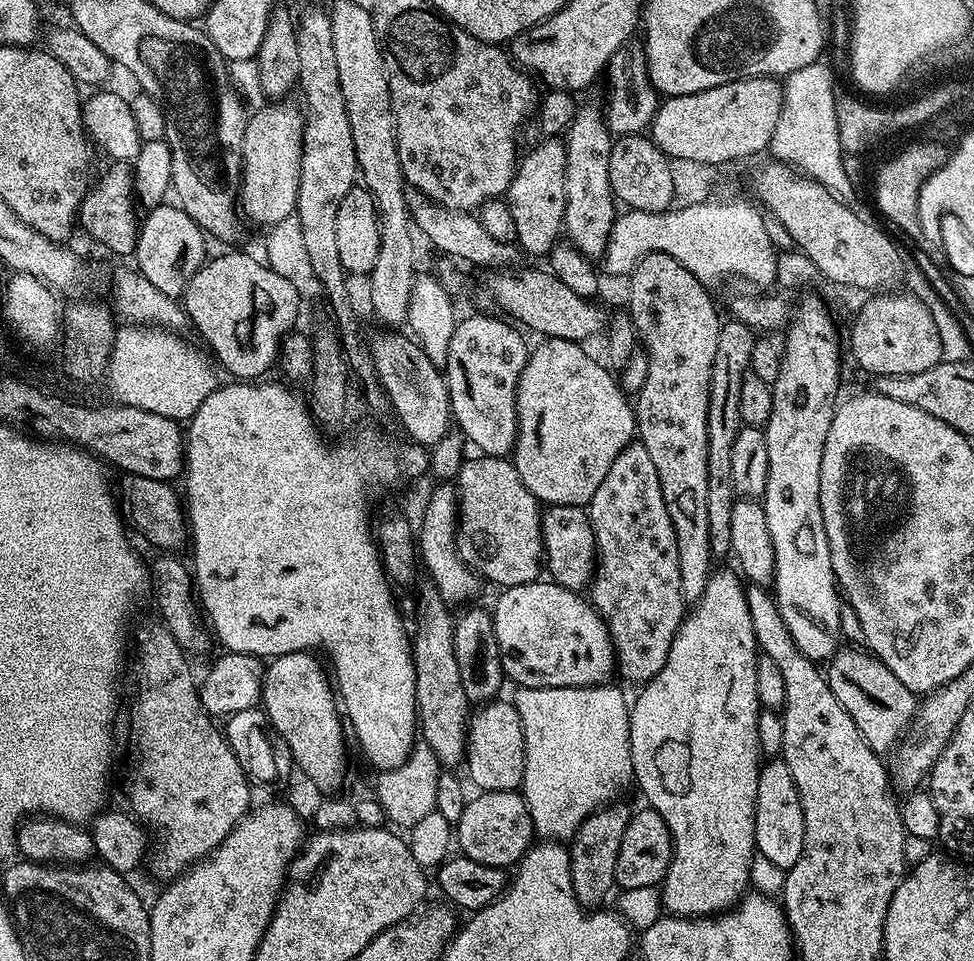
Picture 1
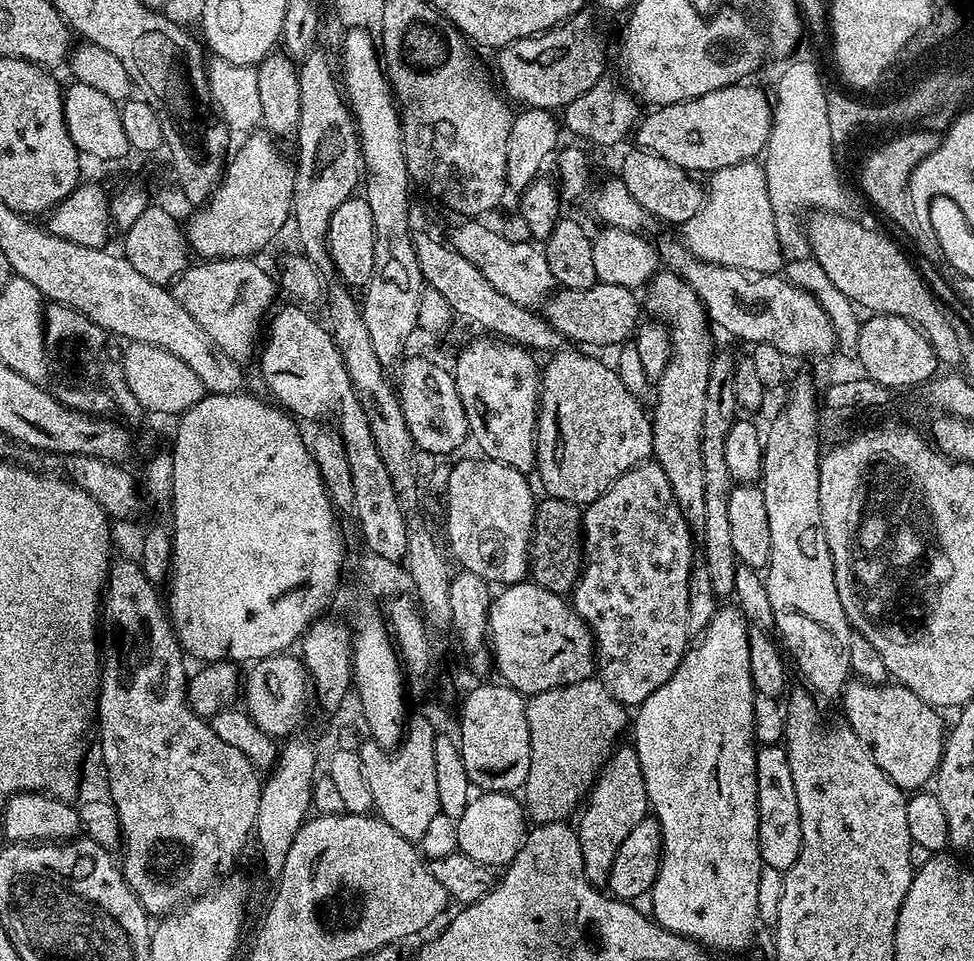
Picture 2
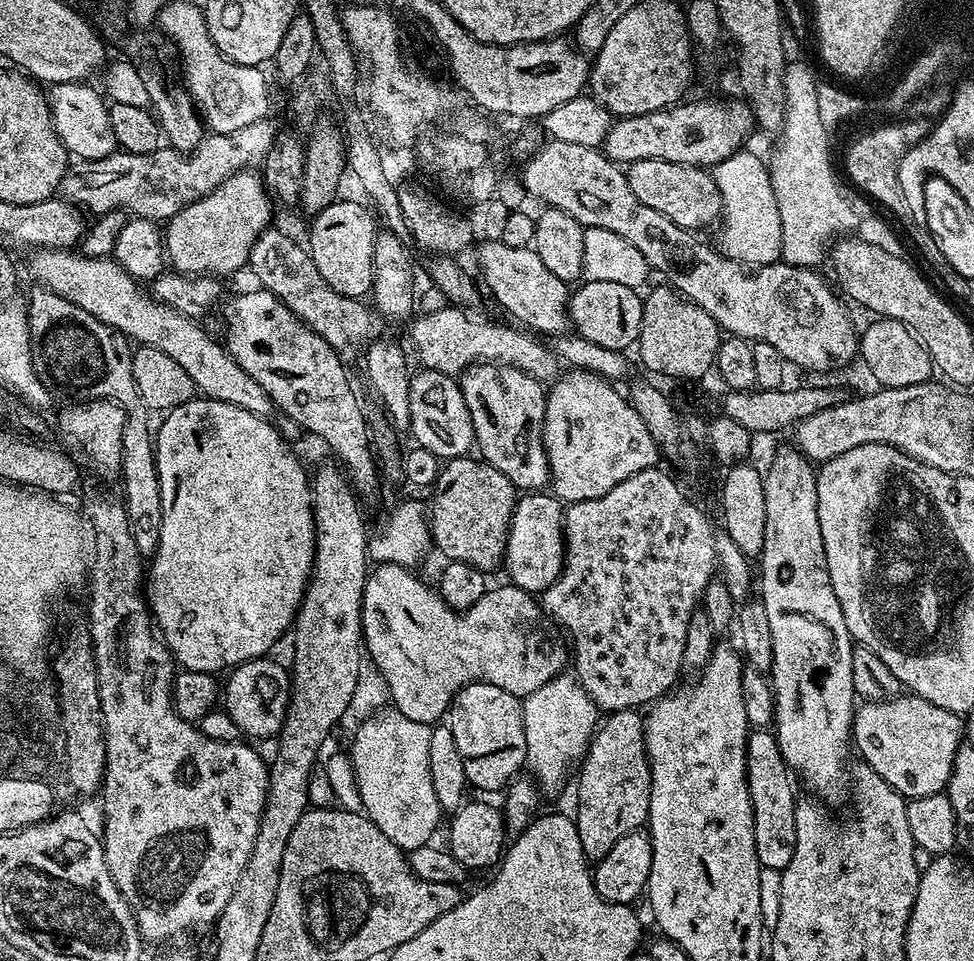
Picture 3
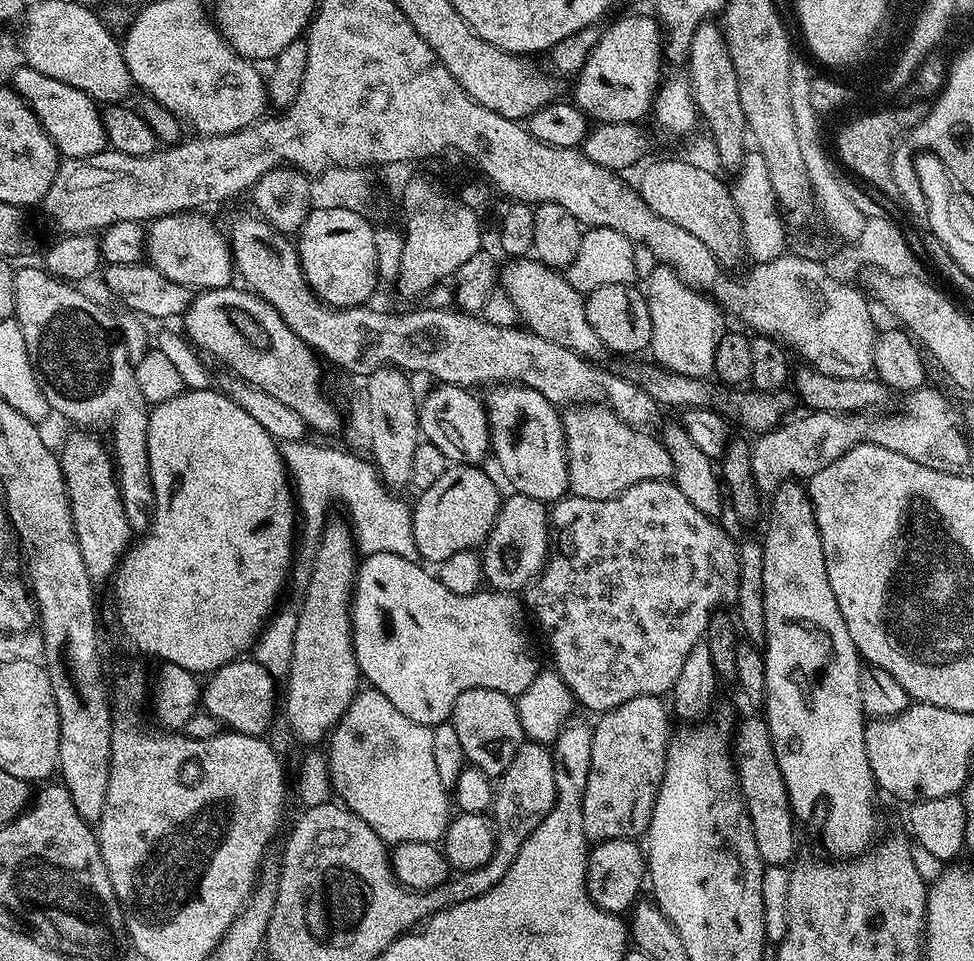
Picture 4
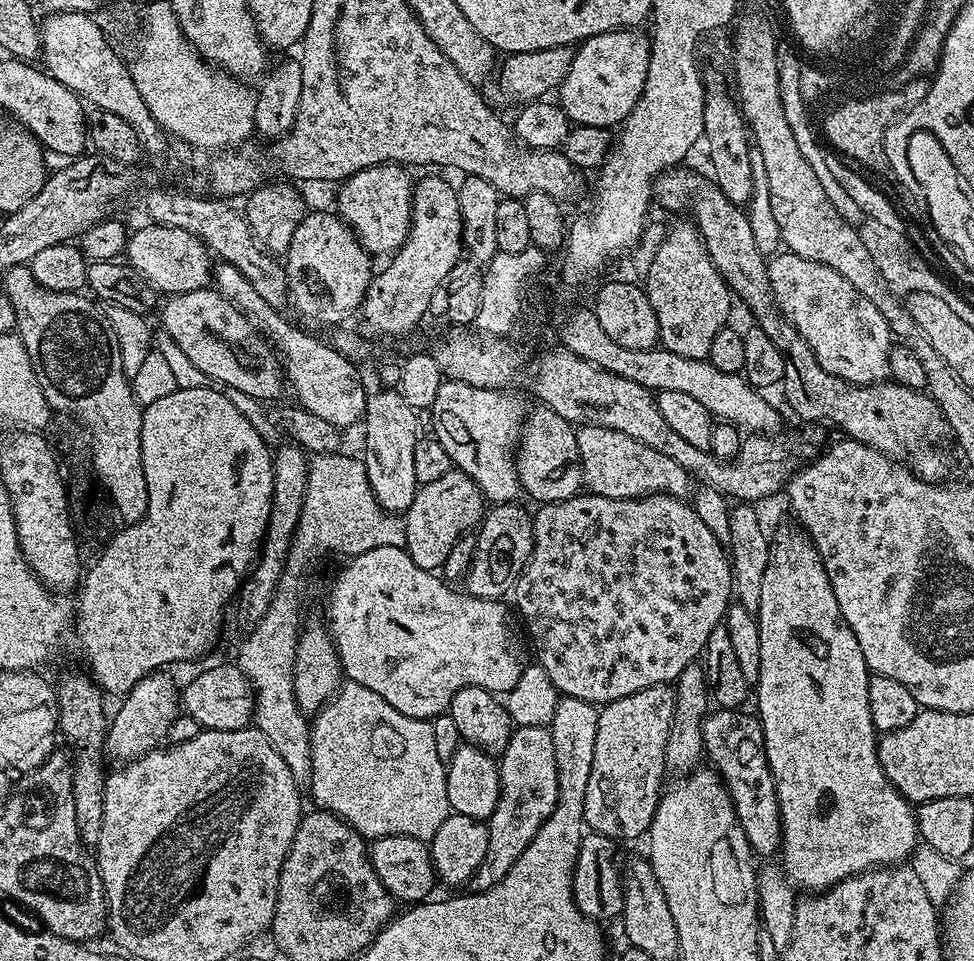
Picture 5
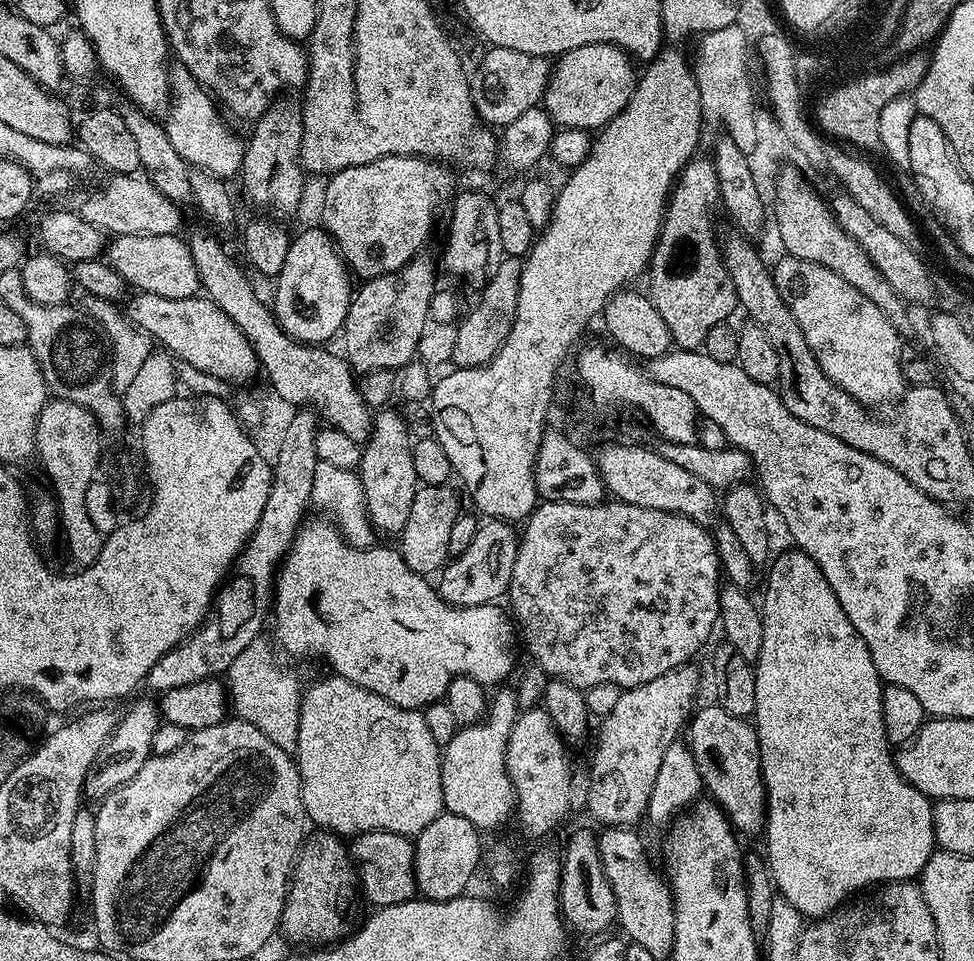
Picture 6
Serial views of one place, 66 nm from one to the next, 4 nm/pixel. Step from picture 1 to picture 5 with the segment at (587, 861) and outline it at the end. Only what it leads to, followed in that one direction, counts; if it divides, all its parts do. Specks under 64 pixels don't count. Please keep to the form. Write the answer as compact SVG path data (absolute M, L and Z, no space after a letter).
M659 684L646 690L638 690L626 698L618 698L599 709L598 734L594 734L594 766L590 766L590 782L586 782L584 799L584 823L597 836L608 836L614 842L636 840L652 827L652 819L662 795L660 783L666 777L664 755L666 738L670 734L670 722L676 701L675 687Z

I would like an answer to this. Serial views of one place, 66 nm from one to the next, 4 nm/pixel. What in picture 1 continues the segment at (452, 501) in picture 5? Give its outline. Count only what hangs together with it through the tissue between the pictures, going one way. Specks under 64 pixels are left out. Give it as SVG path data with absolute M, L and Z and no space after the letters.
M476 454L476 457L465 459L464 465L460 467L460 473L457 474L454 481L454 487L458 493L458 523L456 525L456 554L476 573L477 576L488 580L492 584L500 584L501 589L513 588L514 586L522 586L534 582L542 572L542 565L545 563L544 558L544 535L540 529L540 521L542 519L542 505L539 500L534 498L534 494L530 494L530 490L526 490L526 486L522 482L522 478L518 478L518 472L515 464L511 459L502 456L486 456Z

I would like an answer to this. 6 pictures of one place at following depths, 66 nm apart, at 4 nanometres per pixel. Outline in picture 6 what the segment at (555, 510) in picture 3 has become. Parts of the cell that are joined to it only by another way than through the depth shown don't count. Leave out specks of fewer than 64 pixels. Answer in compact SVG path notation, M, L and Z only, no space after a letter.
M495 518L485 519L477 527L470 546L460 556L451 557L439 573L438 591L445 602L455 608L465 608L499 601L499 596L507 593L518 547L518 532L512 528L515 527L509 521Z

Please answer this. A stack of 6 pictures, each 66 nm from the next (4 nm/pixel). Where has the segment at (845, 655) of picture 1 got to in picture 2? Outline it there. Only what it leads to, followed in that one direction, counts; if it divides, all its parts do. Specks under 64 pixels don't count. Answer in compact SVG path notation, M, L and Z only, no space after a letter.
M859 678L849 679L848 683L844 686L842 693L842 701L844 700L844 716L846 719L847 727L854 730L854 734L858 734L858 738L862 738L862 742L866 742L866 746L874 754L874 762L878 762L878 766L882 766L882 770L887 776L894 781L897 786L905 790L920 790L925 787L924 784L935 777L936 771L940 766L940 759L944 754L944 741L946 739L946 727L944 728L944 720L939 711L933 708L931 704L928 704L922 698L918 698L918 694L914 694L914 690L905 688L903 684L899 682L889 682L886 684L867 684L864 680Z

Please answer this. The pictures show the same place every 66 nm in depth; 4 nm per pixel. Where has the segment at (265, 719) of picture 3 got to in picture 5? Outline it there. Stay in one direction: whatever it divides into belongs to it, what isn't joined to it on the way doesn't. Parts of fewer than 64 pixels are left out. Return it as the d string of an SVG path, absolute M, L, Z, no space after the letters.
M235 663L216 664L205 672L200 672L188 685L183 685L180 693L183 715L194 718L201 729L209 732L235 734L253 723L256 698L252 694L252 684Z

